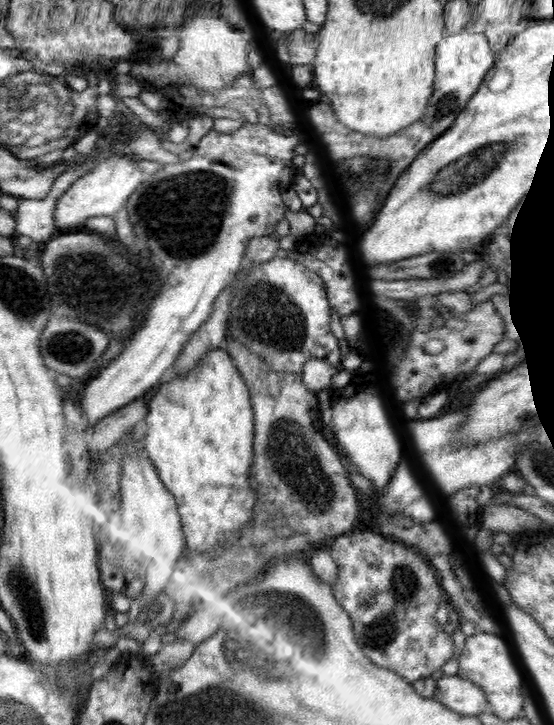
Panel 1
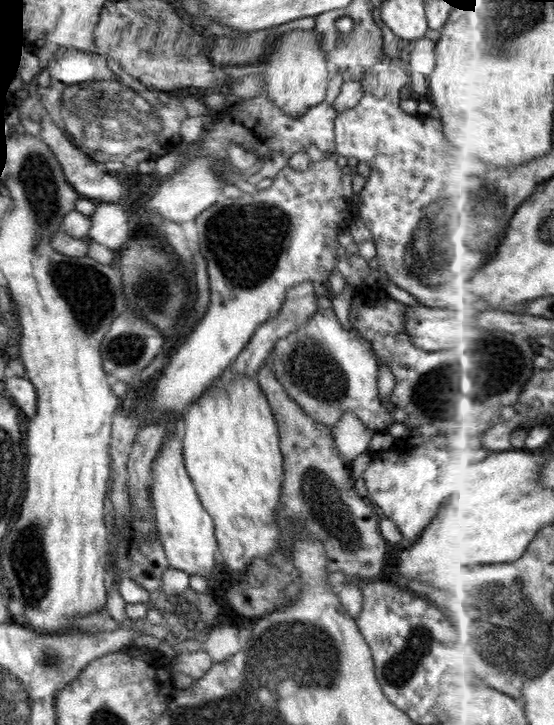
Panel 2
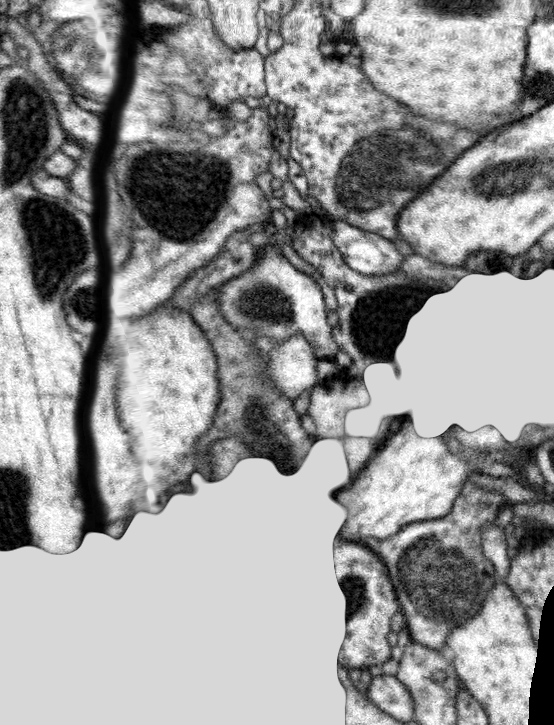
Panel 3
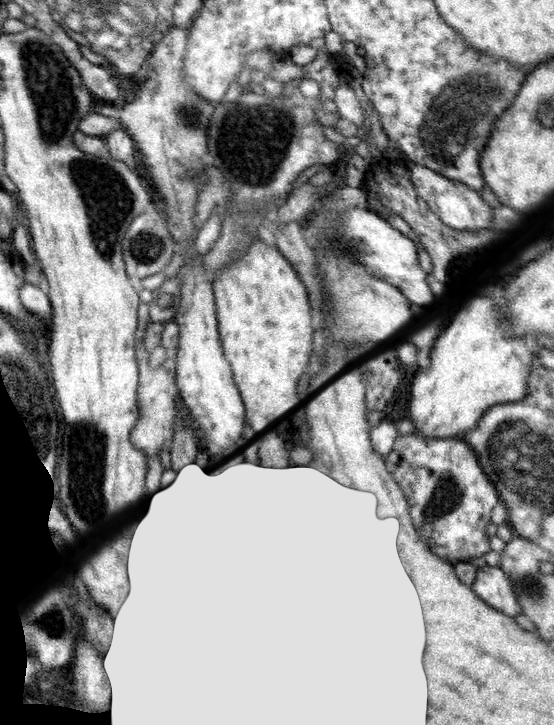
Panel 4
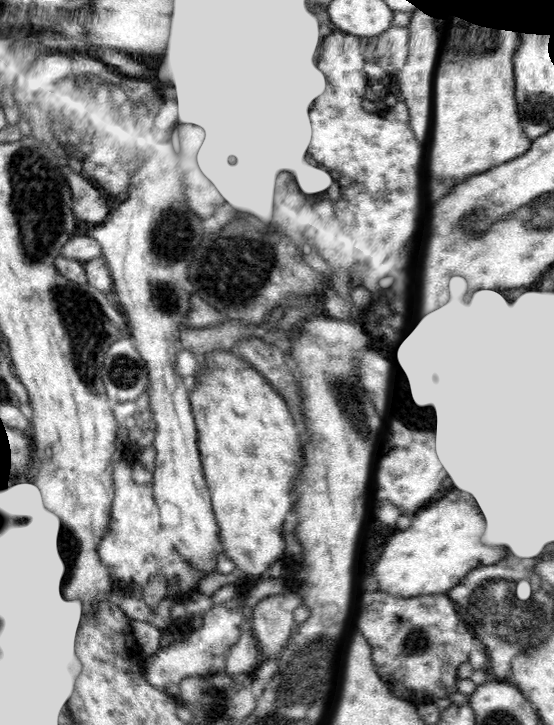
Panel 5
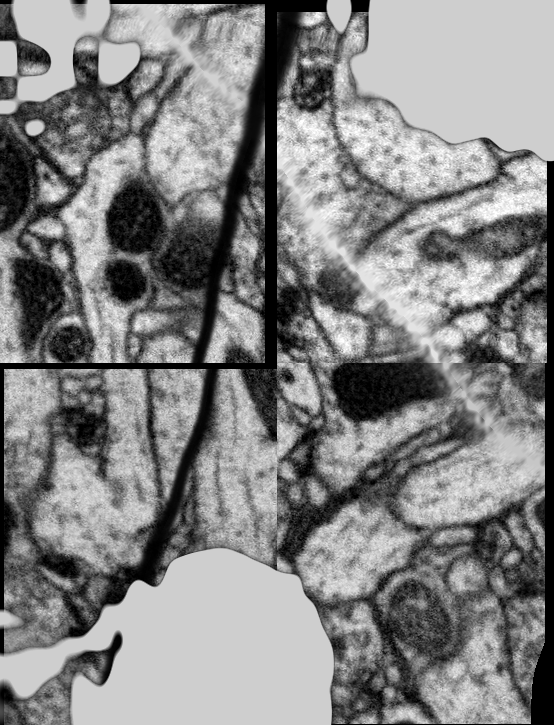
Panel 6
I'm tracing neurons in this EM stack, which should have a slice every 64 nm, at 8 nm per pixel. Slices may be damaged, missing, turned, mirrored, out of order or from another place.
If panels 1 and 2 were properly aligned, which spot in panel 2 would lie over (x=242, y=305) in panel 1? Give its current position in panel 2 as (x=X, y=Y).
(x=283, y=349)

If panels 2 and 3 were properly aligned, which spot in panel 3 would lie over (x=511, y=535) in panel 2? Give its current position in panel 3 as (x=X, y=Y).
(x=443, y=491)

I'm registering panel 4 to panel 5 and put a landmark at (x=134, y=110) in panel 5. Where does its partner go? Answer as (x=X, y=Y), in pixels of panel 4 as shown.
(x=150, y=2)

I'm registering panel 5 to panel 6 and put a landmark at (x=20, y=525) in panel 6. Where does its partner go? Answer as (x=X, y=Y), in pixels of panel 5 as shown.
(x=83, y=549)

